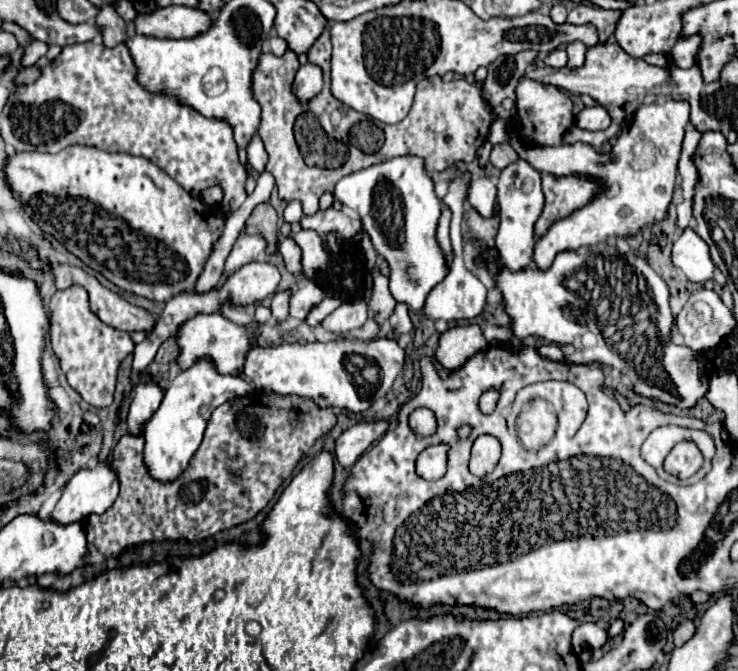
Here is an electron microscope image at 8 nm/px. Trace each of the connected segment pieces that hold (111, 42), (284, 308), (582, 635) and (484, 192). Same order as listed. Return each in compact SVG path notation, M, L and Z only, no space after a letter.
M104 6L98 16L96 16L96 24L100 26L102 30L102 38L104 38L104 44L108 48L124 42L128 36L126 36L126 22L120 20L120 16L116 14L116 10L112 6Z
M278 290L272 296L272 316L278 320L284 320L288 316L288 300L290 300L290 290Z
M580 624L574 632L572 632L572 650L574 654L582 654L584 648L588 650L598 650L606 644L608 636L604 632L604 628L600 628L598 624Z
M488 176L472 180L468 186L468 202L482 218L492 218L496 206L496 194L498 190Z

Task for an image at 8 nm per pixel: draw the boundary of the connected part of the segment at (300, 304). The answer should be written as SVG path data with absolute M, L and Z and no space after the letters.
M314 280L304 282L304 284L302 284L302 290L298 290L298 292L292 296L290 316L304 320L306 314L308 314L316 304L320 304L322 298L324 298L324 288L318 286L318 282L314 282Z

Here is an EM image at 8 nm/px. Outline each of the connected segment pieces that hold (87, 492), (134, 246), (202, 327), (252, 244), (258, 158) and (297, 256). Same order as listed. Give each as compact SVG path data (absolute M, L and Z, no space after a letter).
M98 462L92 470L80 470L66 484L52 520L56 524L82 522L94 512L106 512L118 496L118 478L110 466Z
M68 146L56 154L16 152L6 158L4 182L46 236L118 288L154 302L166 302L178 292L196 286L204 262L224 228L220 208L216 208L216 218L212 218L208 206L184 192L166 172L150 160L130 154L110 154L88 146Z
M218 312L196 314L194 318L186 320L178 328L176 338L178 338L180 350L176 356L176 364L180 366L180 370L184 370L184 368L190 368L192 364L196 364L196 360L200 360L200 356L208 356L208 360L212 360L212 364L216 364L218 372L232 374L232 376L236 376L236 372L242 374L246 354L258 344L258 336L260 336L260 332L256 330L256 326L234 324L232 320L224 318Z
M240 234L228 260L226 260L226 274L238 270L240 266L258 260L260 254L264 254L268 242L264 240L264 236L256 236L256 234Z
M256 134L256 136L252 138L252 142L248 144L248 162L252 164L252 168L254 168L258 174L264 172L264 166L266 166L266 162L268 162L268 156L266 156L264 144L262 144L262 140L260 140L258 134Z
M284 238L280 242L280 248L278 250L280 250L282 258L284 258L286 268L292 274L300 274L300 270L302 270L302 250L300 250L300 246L292 238Z

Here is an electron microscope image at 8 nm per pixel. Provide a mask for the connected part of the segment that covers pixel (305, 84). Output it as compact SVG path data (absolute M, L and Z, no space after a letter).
M306 64L306 66L300 66L296 78L294 78L294 84L292 84L292 92L294 96L306 104L308 100L312 100L314 96L318 96L322 90L322 70L314 64Z

